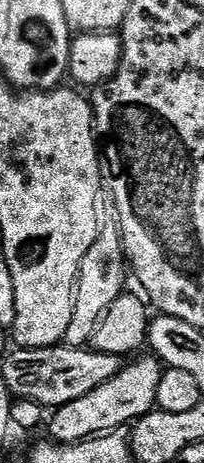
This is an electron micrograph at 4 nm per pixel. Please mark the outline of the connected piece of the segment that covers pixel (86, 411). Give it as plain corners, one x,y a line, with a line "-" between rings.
154,357
139,358
132,358
119,370
117,377
93,389
93,393
85,393
85,397
77,397
77,401
69,401
69,405
54,408
52,415
55,416
49,419
50,438
56,443
81,443
97,435
118,432
126,423
134,424
148,415
155,407
157,385
161,385
165,367

